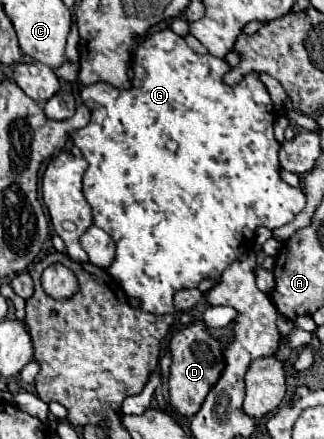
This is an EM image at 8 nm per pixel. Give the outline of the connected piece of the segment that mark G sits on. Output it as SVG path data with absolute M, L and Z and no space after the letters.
M171 29L153 33L145 37L137 51L133 61L133 87L131 89L117 89L109 83L93 83L81 89L81 101L91 111L91 121L87 127L73 133L73 143L81 149L83 157L87 159L89 167L83 175L83 193L87 203L93 209L93 223L107 231L117 245L117 257L115 263L109 267L111 277L123 287L123 291L129 297L141 299L141 309L161 315L161 313L173 313L173 295L181 289L197 287L203 279L219 281L223 269L231 265L239 255L251 251L255 229L259 225L265 225L267 229L277 229L285 223L289 223L305 205L305 193L301 187L291 187L281 179L281 165L279 165L279 149L281 143L273 135L273 123L275 123L275 107L269 97L267 87L259 79L259 73L247 73L237 85L227 85L223 77L231 71L231 67L225 63L225 59L213 57L209 53L199 55L195 53L181 35L175 35Z

